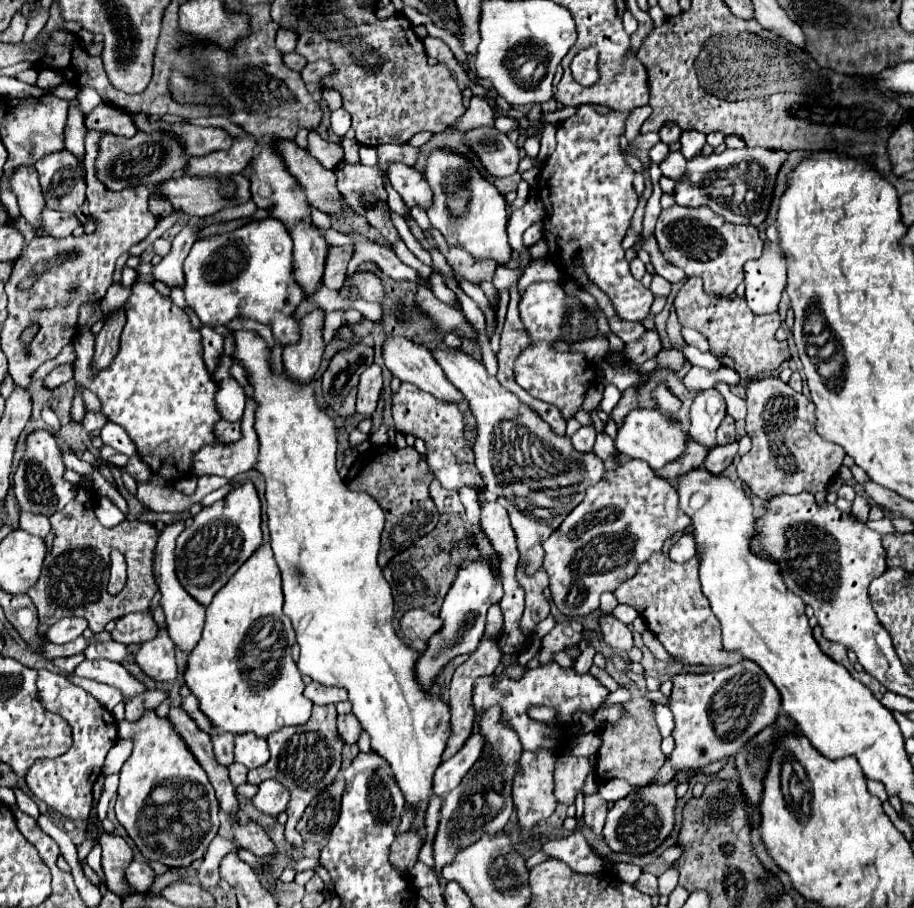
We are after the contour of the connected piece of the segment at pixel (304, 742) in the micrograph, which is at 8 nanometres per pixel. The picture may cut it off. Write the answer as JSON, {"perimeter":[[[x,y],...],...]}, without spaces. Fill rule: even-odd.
{"perimeter":[[[335,704],[313,706],[313,714],[311,714],[311,718],[305,724],[287,726],[287,728],[281,728],[281,730],[277,730],[277,732],[267,736],[269,750],[271,750],[269,762],[259,766],[259,768],[249,770],[249,774],[247,774],[247,782],[249,784],[259,784],[265,778],[271,778],[271,780],[277,780],[279,784],[283,784],[289,790],[291,800],[287,804],[289,820],[285,824],[285,840],[293,848],[299,848],[303,844],[303,840],[297,834],[295,826],[301,820],[305,808],[309,806],[309,802],[319,792],[323,792],[325,788],[329,788],[329,784],[335,782],[335,778],[337,778],[337,774],[341,770],[343,740],[341,740],[341,736],[337,736],[335,718],[337,718]]]}

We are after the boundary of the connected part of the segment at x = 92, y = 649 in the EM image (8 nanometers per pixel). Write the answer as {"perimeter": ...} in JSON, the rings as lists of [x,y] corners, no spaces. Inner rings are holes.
{"perimeter":[[[115,640],[95,642],[95,644],[89,644],[83,654],[85,654],[87,660],[105,658],[105,660],[121,662],[121,660],[125,660],[125,656],[127,656],[127,646],[125,646],[125,644],[119,644],[119,642],[115,642]]]}

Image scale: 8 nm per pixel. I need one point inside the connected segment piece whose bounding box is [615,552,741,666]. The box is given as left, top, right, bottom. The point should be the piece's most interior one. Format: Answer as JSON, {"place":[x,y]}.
{"place":[667,595]}

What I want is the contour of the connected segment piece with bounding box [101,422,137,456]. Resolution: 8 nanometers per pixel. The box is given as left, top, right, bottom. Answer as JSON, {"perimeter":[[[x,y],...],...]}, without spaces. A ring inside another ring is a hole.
{"perimeter":[[[107,422],[103,428],[101,428],[101,440],[103,444],[127,454],[127,456],[133,456],[137,450],[135,450],[135,444],[131,442],[131,438],[127,436],[127,432],[119,426],[119,424],[113,424],[113,422]]]}

